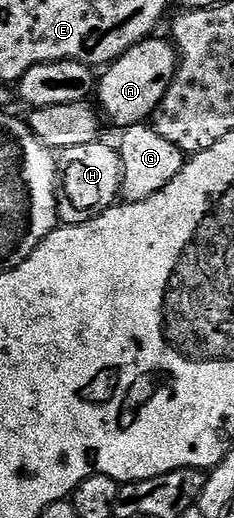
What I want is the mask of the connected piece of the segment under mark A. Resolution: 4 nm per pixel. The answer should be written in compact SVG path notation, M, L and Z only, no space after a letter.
M152 35L129 47L125 55L102 70L103 77L101 73L97 81L97 105L102 116L119 125L120 130L125 130L130 125L144 124L154 114L169 83L175 77L175 68L179 66L177 49L170 40L167 41L162 41L159 35Z

